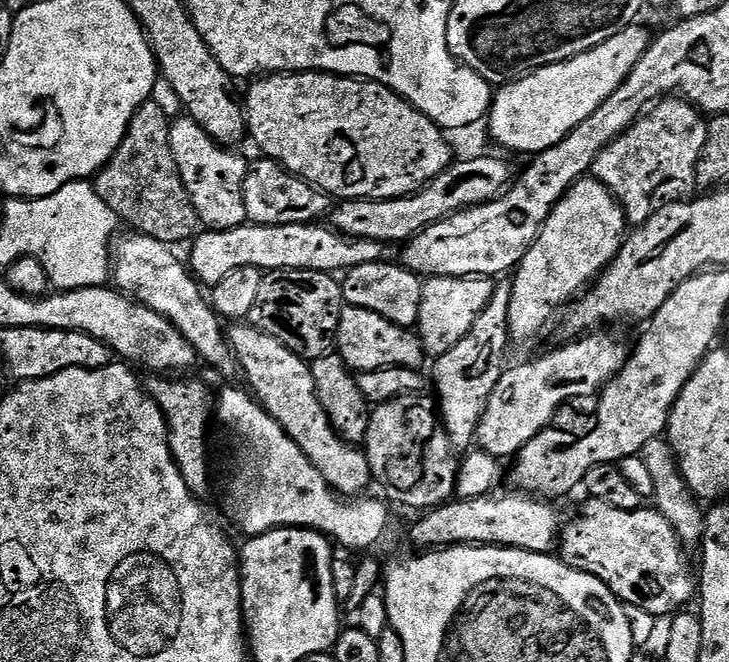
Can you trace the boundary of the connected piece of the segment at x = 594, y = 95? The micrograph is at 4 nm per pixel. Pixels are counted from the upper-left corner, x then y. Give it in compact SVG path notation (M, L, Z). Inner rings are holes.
M631 24L588 52L538 68L503 85L495 93L490 109L493 138L504 148L527 154L544 152L562 142L562 138L586 122L586 118L622 86L630 70L634 70L642 54L646 54L650 35L642 24Z

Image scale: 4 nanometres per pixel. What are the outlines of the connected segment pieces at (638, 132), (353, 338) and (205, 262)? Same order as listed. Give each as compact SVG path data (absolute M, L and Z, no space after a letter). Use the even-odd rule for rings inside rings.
M661 98L651 105L635 120L628 131L622 133L616 140L612 140L598 154L598 158L592 163L591 175L601 180L624 208L627 223L639 226L647 222L652 216L654 205L652 195L659 190L663 184L671 180L695 181L696 163L702 154L702 146L706 146L706 134L708 133L708 120L705 113L701 112L695 104L683 98Z
M345 307L342 318L338 322L334 344L340 357L356 374L383 368L419 369L420 363L426 360L424 344L415 331L400 328L394 322L382 318L382 314L374 314L370 310L361 308Z
M251 222L238 226L237 228L231 228L230 230L222 230L221 232L214 232L211 230L204 230L199 233L191 241L190 247L192 247L192 264L190 260L190 268L194 273L195 279L199 281L201 285L211 286L222 282L222 278L226 278L226 274L230 274L234 270L239 268L258 268L264 272L281 272L282 270L314 270L315 272L326 272L329 274L340 274L345 270L353 268L354 266L366 266L370 262L381 262L385 259L384 252L386 252L385 245L379 244L376 240L353 240L351 236L344 236L341 232L336 231L331 226L325 226L323 223L313 222L310 224L283 224L282 226L270 226L269 224L253 224Z

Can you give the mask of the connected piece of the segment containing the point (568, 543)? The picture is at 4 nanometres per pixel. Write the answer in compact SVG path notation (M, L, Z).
M585 501L584 513L567 521L559 533L559 559L601 580L624 604L640 607L655 618L671 617L697 595L697 581L684 565L685 549L660 512L648 506L633 512L614 510L606 502Z

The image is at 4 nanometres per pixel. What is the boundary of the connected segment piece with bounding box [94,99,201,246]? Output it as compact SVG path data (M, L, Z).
M152 99L134 114L112 161L96 173L94 187L102 202L109 204L117 217L132 227L129 229L163 244L177 246L183 240L191 241L201 227L170 150L170 117Z

